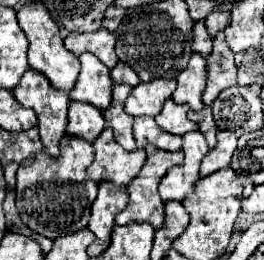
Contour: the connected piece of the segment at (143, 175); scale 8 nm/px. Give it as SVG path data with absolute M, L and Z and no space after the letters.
M145 146L147 162L127 186L129 192L129 204L123 212L117 214L117 224L129 224L129 222L149 222L155 230L161 228L161 222L165 220L163 212L163 200L157 194L157 186L165 172L169 172L173 166L183 162L183 152L165 152L155 146Z

